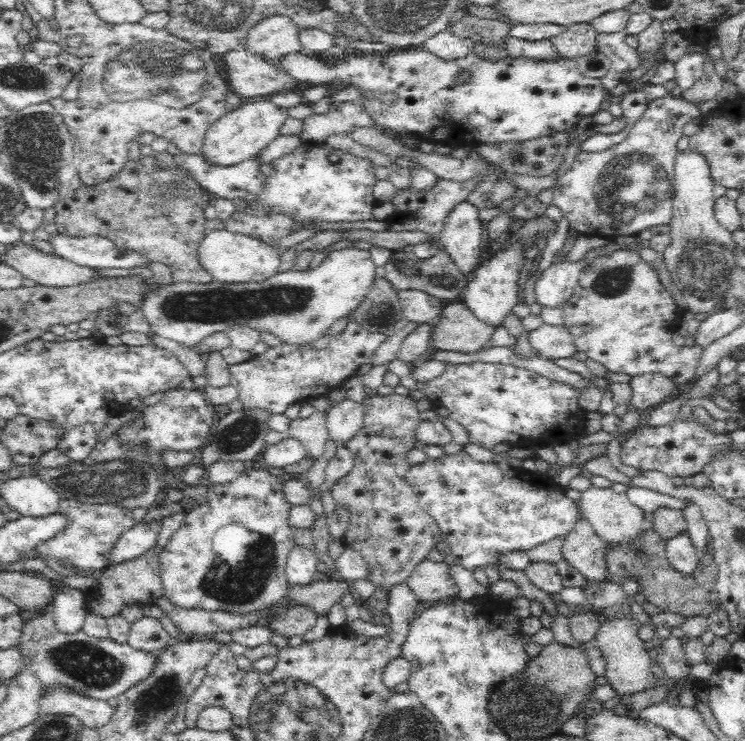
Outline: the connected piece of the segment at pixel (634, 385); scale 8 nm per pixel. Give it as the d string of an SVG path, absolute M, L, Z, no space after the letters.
M661 373L644 374L632 377L629 382L631 397L629 403L632 409L645 412L661 405L666 396L672 395L676 384Z

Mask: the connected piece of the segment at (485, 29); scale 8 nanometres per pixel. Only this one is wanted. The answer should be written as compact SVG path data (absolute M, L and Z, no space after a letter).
M466 14L462 20L448 27L460 39L484 45L496 45L507 48L507 39L511 37L511 25L497 20L480 20Z

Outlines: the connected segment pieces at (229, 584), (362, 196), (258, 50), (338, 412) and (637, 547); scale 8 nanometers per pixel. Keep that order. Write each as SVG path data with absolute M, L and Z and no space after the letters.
M262 467L246 469L245 472L228 484L212 484L208 486L209 502L200 507L196 507L186 516L183 528L172 536L170 543L162 549L160 553L160 578L165 589L165 599L173 606L183 607L184 609L201 609L204 611L226 611L229 613L249 613L254 610L264 610L268 606L278 604L288 592L288 579L286 576L286 564L289 552L296 548L294 541L295 530L290 525L290 510L293 507L284 495L285 479L278 472L274 472Z
M303 142L291 153L276 159L272 164L275 173L266 178L264 190L260 192L262 205L274 207L276 211L282 211L294 217L294 221L302 223L302 228L313 228L314 223L328 222L358 222L358 220L371 220L370 216L374 206L379 204L372 196L374 182L373 166L362 157L347 153L336 148L330 148L324 144Z
M272 16L250 30L245 50L270 63L299 54L302 48L296 25L286 17Z
M352 399L342 400L326 414L325 423L329 440L336 447L345 447L357 432L362 430L364 409Z
M651 529L640 532L636 540L608 545L605 552L607 564L605 580L620 585L627 580L637 582L640 594L644 595L648 603L658 608L659 612L672 612L684 617L703 616L708 619L711 612L721 606L714 592L717 564L714 561L712 537L709 536L705 544L705 553L699 556L696 568L688 574L674 570L672 563L666 560L666 544L667 540L662 539Z

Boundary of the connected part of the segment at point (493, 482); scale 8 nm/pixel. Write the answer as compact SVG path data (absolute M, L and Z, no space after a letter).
M462 450L459 454L454 454L452 456L442 455L441 458L436 459L427 459L420 464L410 466L406 476L404 476L404 483L414 491L417 495L418 503L420 508L426 512L440 530L440 535L442 536L442 542L450 548L451 560L454 560L456 564L461 564L464 568L474 572L474 568L480 567L484 569L489 564L492 564L494 561L498 561L498 557L504 553L510 553L511 551L528 551L535 546L551 542L556 538L564 539L573 529L574 526L578 523L578 520L581 517L577 502L573 502L566 497L564 488L560 488L553 482L553 478L549 476L544 476L538 474L537 472L527 472L523 468L511 468L506 464L506 462L501 463L490 463L482 464L476 462L472 459L466 451Z

